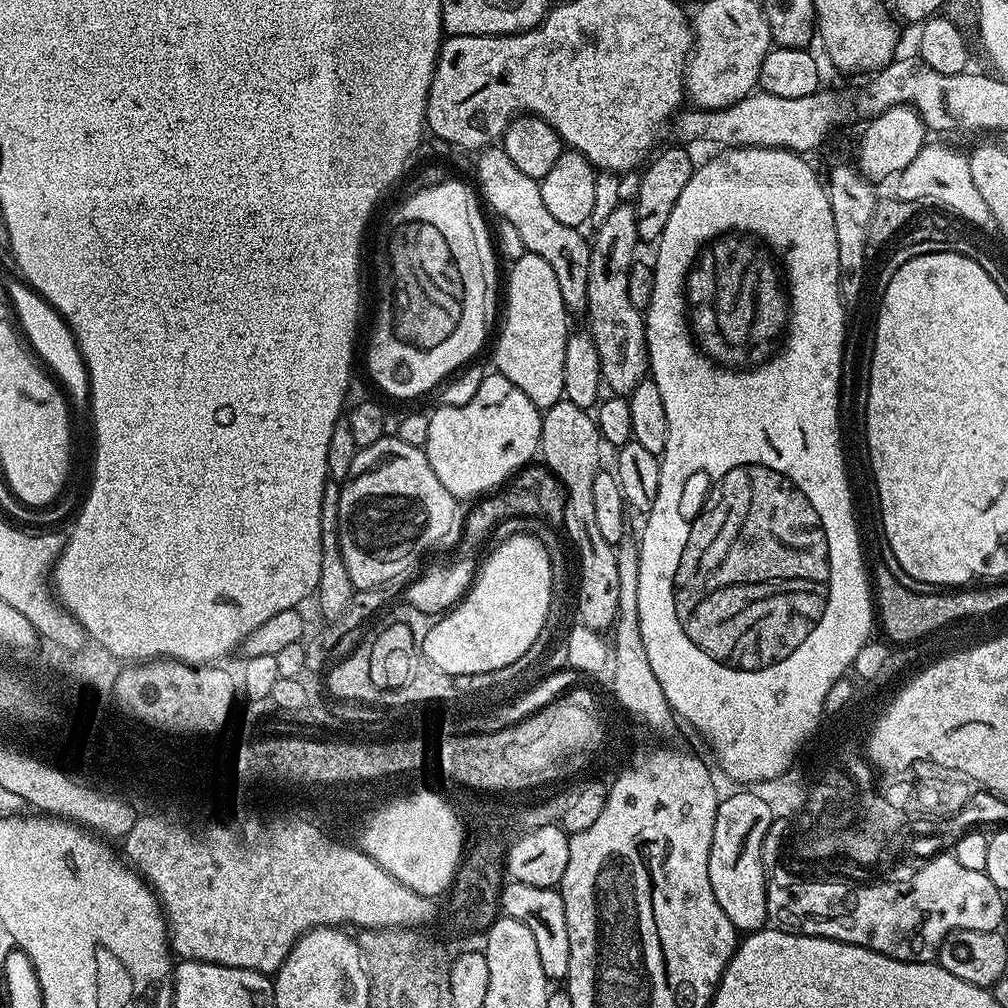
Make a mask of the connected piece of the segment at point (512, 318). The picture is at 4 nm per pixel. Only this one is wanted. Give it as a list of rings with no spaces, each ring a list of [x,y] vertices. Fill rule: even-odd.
[[[525,252],[524,256],[510,264],[508,272],[508,305],[504,308],[504,325],[496,340],[496,368],[499,375],[510,378],[530,402],[541,410],[554,406],[564,399],[562,366],[566,366],[566,342],[570,335],[568,328],[569,313],[562,302],[562,290],[558,290],[558,278],[550,270],[550,262],[538,258],[538,254]]]

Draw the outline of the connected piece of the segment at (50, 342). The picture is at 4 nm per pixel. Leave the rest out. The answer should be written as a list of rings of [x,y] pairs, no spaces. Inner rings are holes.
[[[17,281],[9,284],[9,298],[7,297],[7,299],[23,335],[35,355],[61,384],[73,413],[85,417],[90,410],[91,384],[88,378],[88,368],[85,366],[84,357],[72,331],[51,304],[46,303],[25,281]]]

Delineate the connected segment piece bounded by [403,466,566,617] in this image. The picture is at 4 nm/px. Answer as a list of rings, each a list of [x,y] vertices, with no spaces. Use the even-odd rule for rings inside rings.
[[[525,466],[511,477],[499,490],[485,495],[479,502],[473,503],[472,509],[466,512],[460,529],[460,541],[443,557],[441,564],[432,564],[408,589],[403,599],[417,610],[428,615],[439,617],[453,609],[472,587],[473,580],[482,563],[480,547],[491,537],[492,531],[504,519],[513,519],[515,516],[544,517],[551,525],[560,526],[564,522],[564,507],[566,498],[564,488],[558,482],[556,475],[543,466]]]

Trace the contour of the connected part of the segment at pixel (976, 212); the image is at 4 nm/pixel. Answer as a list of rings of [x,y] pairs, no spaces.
[[[925,143],[922,150],[918,150],[918,158],[914,158],[914,162],[910,162],[910,166],[906,166],[906,170],[902,170],[899,176],[895,177],[896,184],[895,199],[905,200],[917,206],[923,204],[933,204],[936,208],[945,208],[948,212],[953,212],[953,217],[968,216],[970,222],[973,220],[984,221],[989,214],[986,201],[982,199],[982,193],[974,187],[974,177],[970,175],[970,162],[968,156],[962,154],[954,148],[947,148],[944,144]]]

